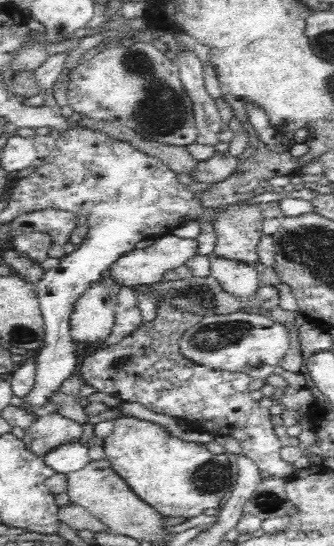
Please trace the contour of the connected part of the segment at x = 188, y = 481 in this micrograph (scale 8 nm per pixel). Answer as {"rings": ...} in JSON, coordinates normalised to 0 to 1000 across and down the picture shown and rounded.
{"rings":[[[353,764],[338,771],[341,784],[308,806],[311,841],[329,857],[377,881],[392,903],[431,919],[446,932],[485,949],[581,949],[623,932],[647,932],[674,908],[695,903],[689,844],[668,832],[635,832],[608,813],[557,810],[515,799],[497,786],[461,773],[404,764]]]}

